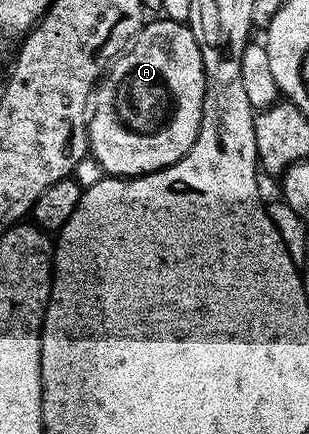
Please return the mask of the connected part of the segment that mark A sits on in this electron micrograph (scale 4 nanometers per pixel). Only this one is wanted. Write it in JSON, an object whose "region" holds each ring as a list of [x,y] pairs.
{"region":[[[160,19],[142,24],[137,36],[129,43],[129,47],[124,49],[118,57],[109,62],[109,68],[105,70],[100,81],[97,82],[96,89],[93,90],[91,98],[91,108],[87,113],[87,132],[89,134],[89,153],[100,163],[106,174],[115,177],[141,177],[145,173],[154,173],[160,169],[166,169],[168,165],[173,165],[195,143],[199,135],[201,126],[201,116],[203,115],[203,91],[205,90],[205,72],[203,71],[203,55],[199,55],[199,43],[195,43],[195,35],[189,30],[188,24],[179,21]]]}

